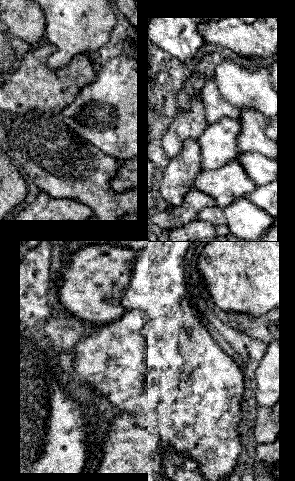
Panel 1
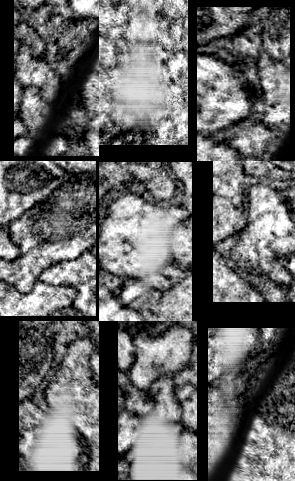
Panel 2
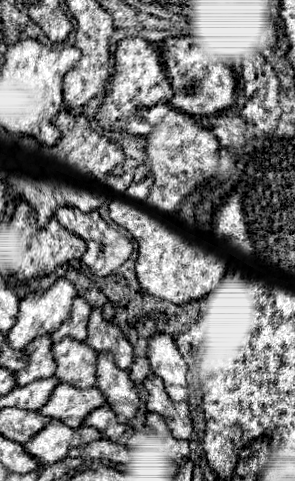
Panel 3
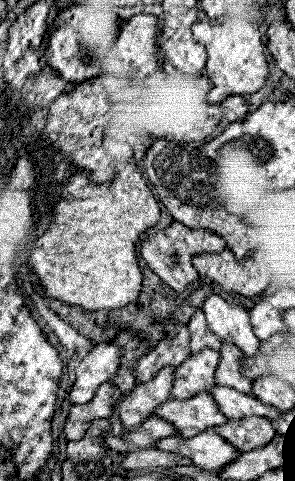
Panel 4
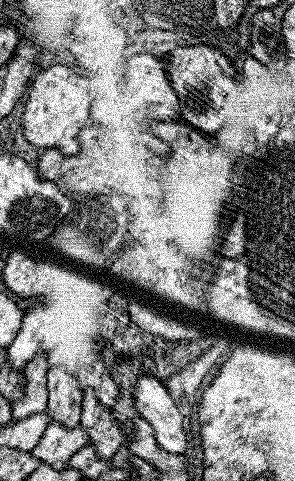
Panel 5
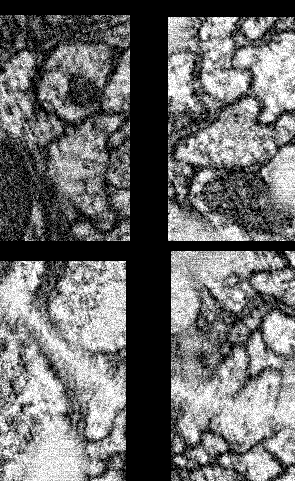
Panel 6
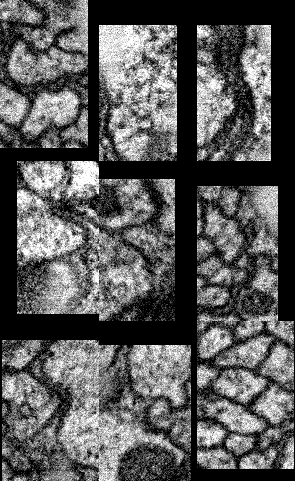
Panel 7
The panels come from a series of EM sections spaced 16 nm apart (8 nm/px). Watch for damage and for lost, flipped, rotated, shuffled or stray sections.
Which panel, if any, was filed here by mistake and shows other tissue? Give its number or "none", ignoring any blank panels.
none

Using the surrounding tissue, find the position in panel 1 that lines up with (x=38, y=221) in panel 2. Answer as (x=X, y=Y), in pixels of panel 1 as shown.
(x=87, y=158)

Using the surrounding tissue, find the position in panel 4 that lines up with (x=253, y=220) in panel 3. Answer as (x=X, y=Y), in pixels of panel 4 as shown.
(x=4, y=173)

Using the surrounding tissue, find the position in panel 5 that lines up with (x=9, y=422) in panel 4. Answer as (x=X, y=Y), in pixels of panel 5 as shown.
(x=246, y=455)

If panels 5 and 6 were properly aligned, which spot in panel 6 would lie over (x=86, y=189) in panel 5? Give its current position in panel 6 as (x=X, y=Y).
(x=244, y=162)

